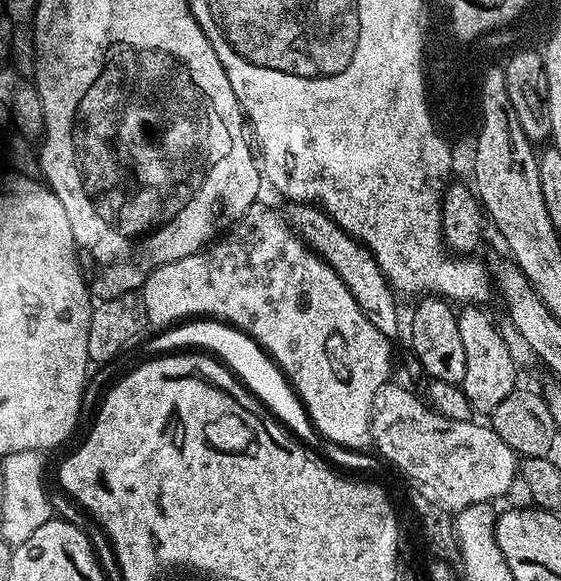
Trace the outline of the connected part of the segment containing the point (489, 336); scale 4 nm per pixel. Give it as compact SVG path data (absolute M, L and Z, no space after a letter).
M465 304L457 310L459 337L463 343L463 357L467 360L467 372L463 372L463 380L459 384L474 411L492 412L502 400L507 400L513 390L518 389L517 374L519 368L515 360L511 360L511 348L501 335L501 327L491 315L480 305Z

